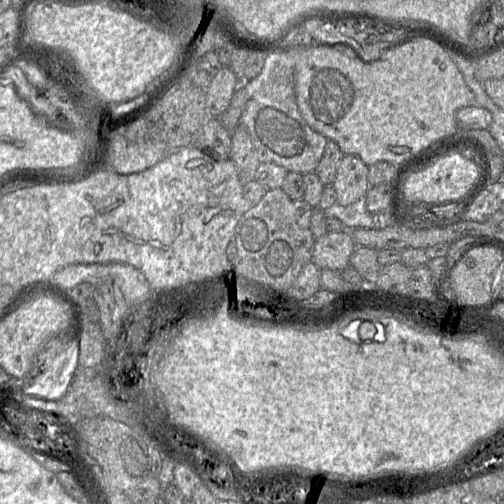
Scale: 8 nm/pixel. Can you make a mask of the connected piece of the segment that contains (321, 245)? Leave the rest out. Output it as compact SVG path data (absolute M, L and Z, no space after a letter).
M349 230L327 232L314 240L312 260L320 270L343 271L350 266L350 258L356 244Z

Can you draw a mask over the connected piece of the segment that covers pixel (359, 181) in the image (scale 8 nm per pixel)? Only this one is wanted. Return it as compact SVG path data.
M344 155L338 164L332 187L336 202L348 206L364 197L370 188L368 166L355 155Z

